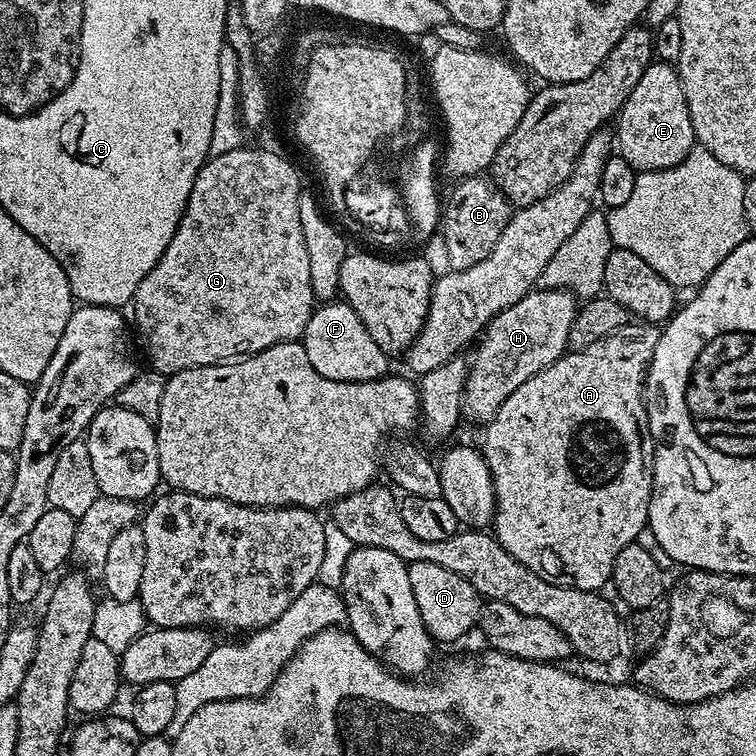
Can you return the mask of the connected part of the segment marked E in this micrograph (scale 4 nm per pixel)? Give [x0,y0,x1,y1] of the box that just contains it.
[614,62,697,173]

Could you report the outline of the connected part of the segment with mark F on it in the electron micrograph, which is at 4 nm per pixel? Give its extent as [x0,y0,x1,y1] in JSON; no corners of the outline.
[300,300,389,381]

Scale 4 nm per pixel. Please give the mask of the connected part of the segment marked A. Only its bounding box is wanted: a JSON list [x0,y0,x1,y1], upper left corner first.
[482,322,662,592]

